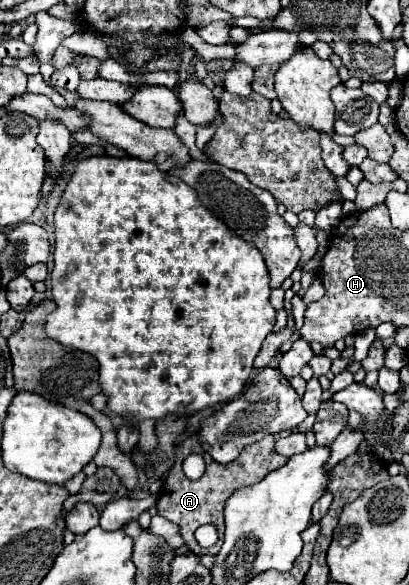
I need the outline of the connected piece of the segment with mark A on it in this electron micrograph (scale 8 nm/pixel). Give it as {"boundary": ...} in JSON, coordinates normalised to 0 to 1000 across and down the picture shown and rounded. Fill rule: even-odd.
{"boundary":[[[467,738],[467,742],[457,742],[457,745],[452,745],[447,759],[438,756],[438,759],[428,762],[428,793],[423,793],[423,800],[413,803],[413,810],[408,810],[408,814],[403,814],[403,821],[399,821],[399,831],[394,831],[394,841],[389,841],[389,858],[384,858],[384,872],[389,872],[389,879],[394,879],[399,885],[408,885],[408,889],[418,889],[423,896],[433,896],[433,899],[438,899],[438,913],[447,916],[452,930],[462,933],[462,940],[467,940],[472,947],[531,947],[531,944],[535,944],[535,937],[540,937],[540,930],[545,930],[545,906],[550,906],[550,896],[545,896],[545,862],[550,862],[550,855],[555,855],[555,851],[560,851],[560,848],[565,848],[565,844],[570,844],[570,841],[575,841],[579,834],[589,834],[589,831],[614,831],[614,827],[633,824],[638,817],[648,817],[648,814],[653,814],[653,810],[658,810],[663,803],[672,803],[672,800],[692,797],[692,793],[702,790],[702,783],[697,783],[697,779],[682,779],[682,776],[672,773],[672,745],[667,745],[667,742],[663,742],[663,745],[648,745],[648,749],[638,752],[638,756],[623,756],[619,762],[604,762],[599,769],[589,769],[584,783],[579,783],[579,786],[570,786],[570,790],[560,790],[560,793],[535,793],[535,790],[521,790],[521,786],[516,786],[516,783],[511,783],[511,779],[506,779],[506,776],[501,776],[496,769],[491,769],[491,759],[482,759],[482,756],[487,756],[487,738]],[[467,773],[477,773],[477,776],[487,776],[487,779],[496,779],[496,783],[506,779],[506,783],[501,783],[501,793],[506,793],[506,803],[501,803],[501,810],[496,810],[496,814],[491,814],[487,821],[462,821],[462,817],[457,817],[452,810],[447,810],[447,803],[443,803],[443,793],[447,793],[447,786],[452,786],[452,783],[457,783],[457,779],[462,779]],[[496,896],[521,896],[521,899],[531,903],[531,913],[535,913],[535,923],[531,923],[531,930],[521,930],[521,933],[511,933],[511,937],[496,937],[496,933],[487,933],[487,926],[482,926],[482,923],[477,923],[477,916],[472,916],[472,913],[477,913],[477,906],[482,906],[487,899],[496,899]]]}

